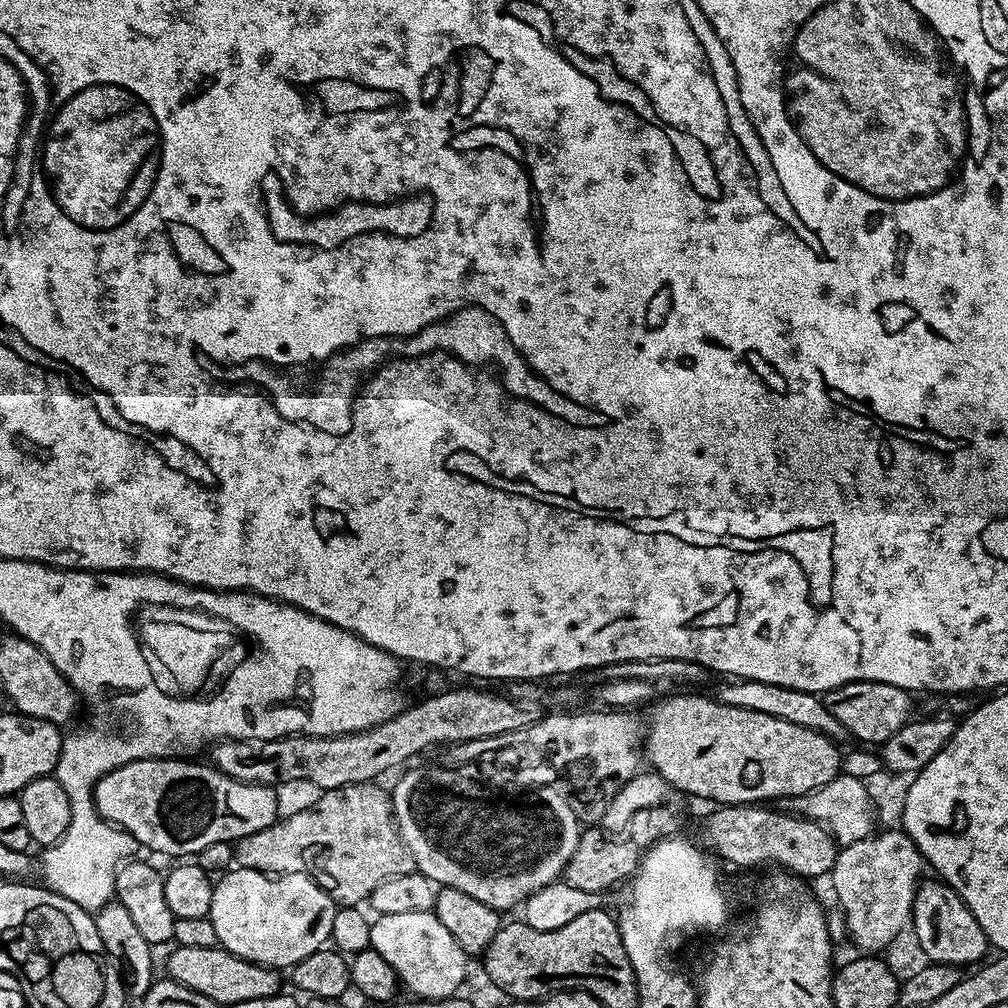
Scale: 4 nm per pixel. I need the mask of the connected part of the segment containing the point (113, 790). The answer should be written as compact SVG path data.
M195 759L135 760L110 770L92 791L96 812L117 828L126 829L141 849L180 856L176 858L195 857L214 842L239 842L277 823L275 787L247 784L222 774L211 763L195 764L192 760Z

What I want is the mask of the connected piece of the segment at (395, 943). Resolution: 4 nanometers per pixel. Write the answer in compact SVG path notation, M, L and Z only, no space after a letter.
M435 911L414 914L386 914L371 921L370 946L390 966L394 966L396 979L421 1000L441 1000L457 995L468 976L470 957L454 942L454 934L438 922Z

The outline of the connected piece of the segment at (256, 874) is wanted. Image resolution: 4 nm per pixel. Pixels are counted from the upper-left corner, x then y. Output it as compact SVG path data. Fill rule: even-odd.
M239 866L225 871L213 883L207 917L214 922L219 947L255 964L288 970L331 941L338 906L304 872L273 880L268 875L258 868Z

